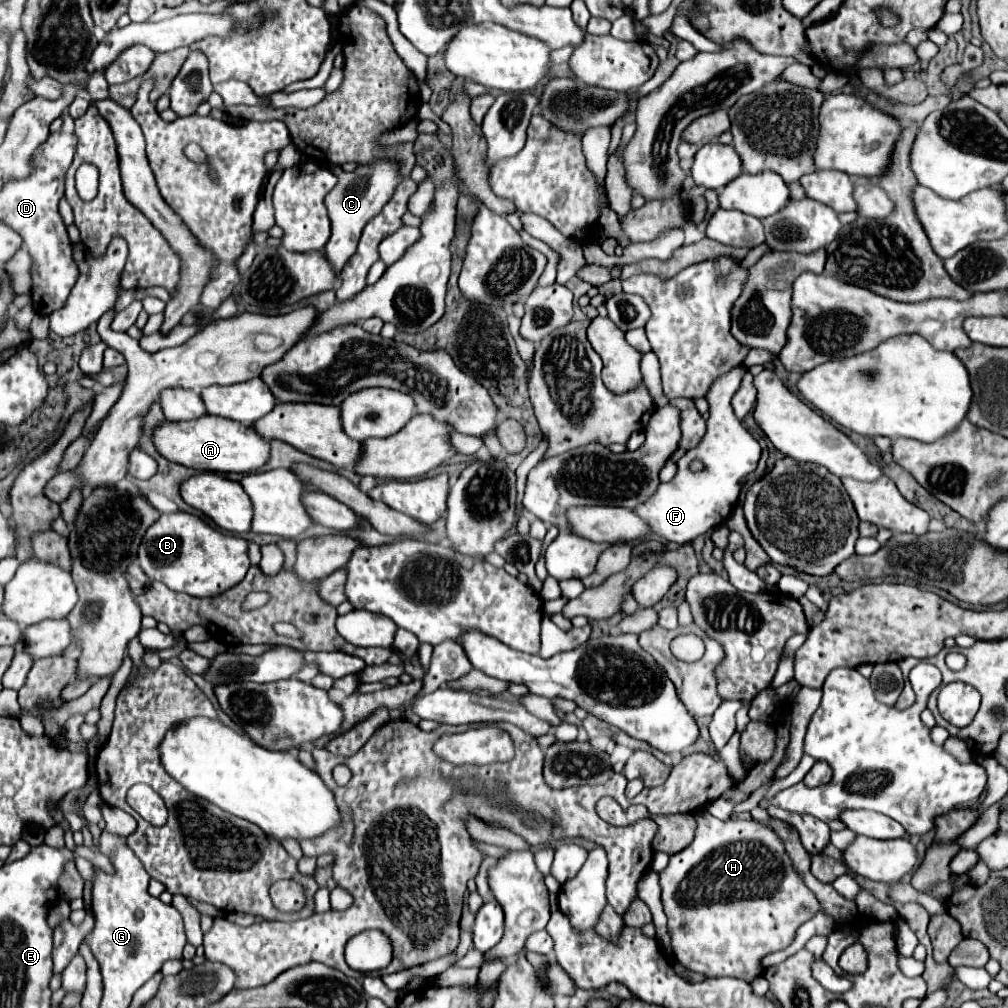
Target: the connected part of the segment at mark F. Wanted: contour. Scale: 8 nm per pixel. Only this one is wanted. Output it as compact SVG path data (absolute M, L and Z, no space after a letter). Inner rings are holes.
M741 365L713 381L711 389L705 395L709 403L705 437L697 447L689 449L677 461L679 471L673 477L673 481L661 483L657 493L635 509L639 517L649 521L655 535L665 537L671 543L685 545L693 541L697 535L707 533L711 527L725 523L739 499L741 479L745 479L757 467L757 461L761 457L761 447L753 439L753 435L741 425L741 421L735 417L731 407L731 399L739 389L745 373L747 373L747 367ZM693 461L701 461L705 469L691 471L689 467Z

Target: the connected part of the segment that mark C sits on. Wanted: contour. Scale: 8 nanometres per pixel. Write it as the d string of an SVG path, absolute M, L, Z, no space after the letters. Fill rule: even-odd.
M393 161L359 165L359 169L353 173L339 173L337 187L325 197L325 205L329 209L329 219L331 219L331 239L325 245L325 257L337 275L341 267L345 267L347 259L353 257L365 223L373 219L377 211L381 211L381 207L393 195L399 181L401 177L397 173L397 163Z

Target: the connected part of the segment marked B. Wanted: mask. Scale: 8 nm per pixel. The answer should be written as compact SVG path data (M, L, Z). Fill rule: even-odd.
M181 511L161 515L159 521L147 529L143 543L139 545L137 561L149 579L165 583L171 591L185 591L193 597L213 597L231 589L251 567L249 543L245 539L223 535L201 517Z

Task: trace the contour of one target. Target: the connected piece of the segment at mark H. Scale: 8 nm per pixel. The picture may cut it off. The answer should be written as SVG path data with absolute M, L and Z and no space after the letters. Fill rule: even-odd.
M697 811L695 819L697 829L691 845L671 855L667 869L659 873L659 883L663 889L661 901L667 915L667 931L671 935L671 951L689 971L707 977L735 977L749 983L761 975L759 961L767 953L791 945L795 931L817 913L819 903L793 871L781 839L769 827L739 819L719 821L707 811Z

